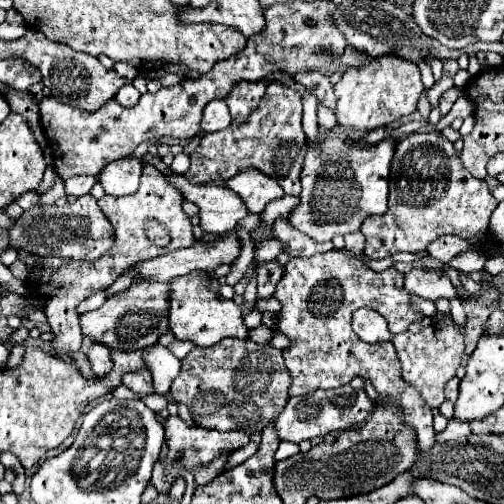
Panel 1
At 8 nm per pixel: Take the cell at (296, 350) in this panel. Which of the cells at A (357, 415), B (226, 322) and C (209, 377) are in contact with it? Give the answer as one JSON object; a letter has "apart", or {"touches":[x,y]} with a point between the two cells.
{"A":{"touches":[319,388]},"B":"apart","C":{"touches":[287,372]}}

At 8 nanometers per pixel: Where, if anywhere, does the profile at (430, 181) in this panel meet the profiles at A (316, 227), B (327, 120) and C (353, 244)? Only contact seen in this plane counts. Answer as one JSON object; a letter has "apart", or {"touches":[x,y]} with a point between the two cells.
{"A":{"touches":[388,188]},"B":"apart","C":{"touches":[364,240]}}

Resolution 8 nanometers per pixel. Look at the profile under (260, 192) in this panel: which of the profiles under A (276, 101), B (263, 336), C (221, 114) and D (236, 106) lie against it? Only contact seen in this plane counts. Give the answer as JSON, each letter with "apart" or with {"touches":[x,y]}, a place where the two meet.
{"A":{"touches":[263,174]},"B":"apart","C":"apart","D":"apart"}

